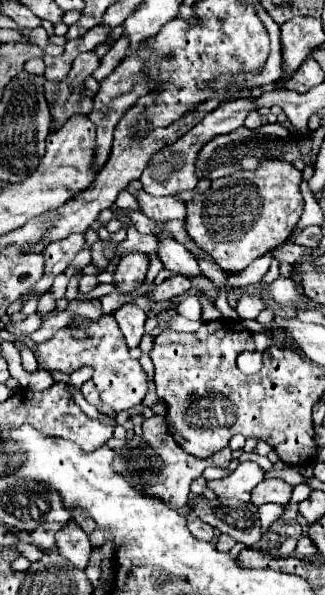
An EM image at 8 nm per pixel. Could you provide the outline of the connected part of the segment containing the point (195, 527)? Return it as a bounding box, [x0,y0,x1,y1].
[188,519,214,541]

